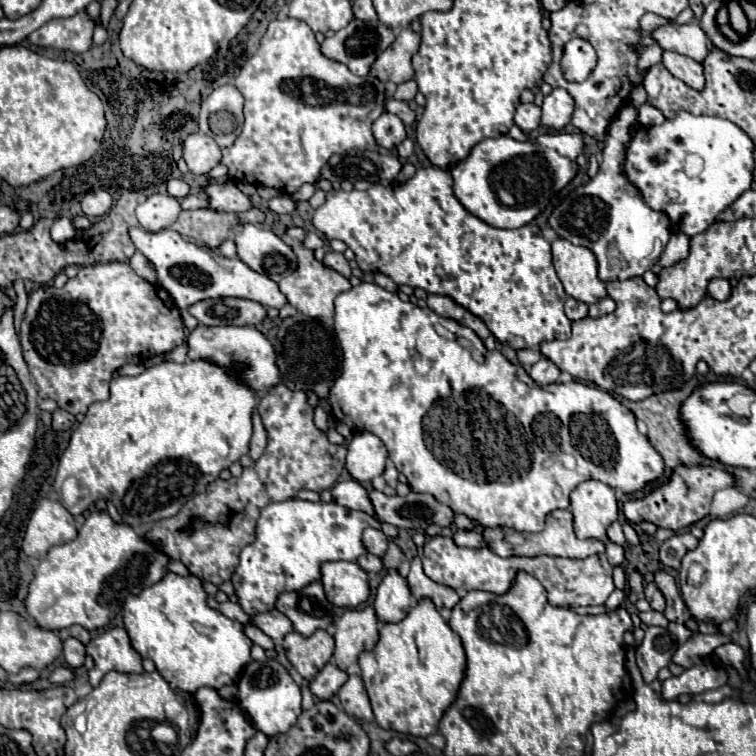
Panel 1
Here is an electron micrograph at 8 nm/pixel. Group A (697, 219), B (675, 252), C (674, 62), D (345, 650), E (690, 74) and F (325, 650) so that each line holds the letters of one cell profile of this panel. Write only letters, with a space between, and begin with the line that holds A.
A
B
C E
D
F

